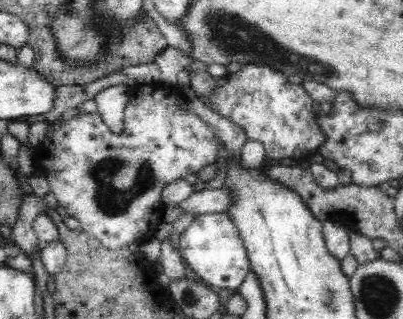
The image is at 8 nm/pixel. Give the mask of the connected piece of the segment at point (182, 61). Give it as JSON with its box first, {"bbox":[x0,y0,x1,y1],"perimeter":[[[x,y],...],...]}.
{"bbox":[155,44,195,86],"perimeter":[[[167,44],[163,48],[163,52],[157,52],[155,54],[155,64],[159,68],[159,78],[157,80],[163,82],[163,84],[175,86],[179,72],[193,68],[193,62],[195,62],[195,56],[193,54],[181,52],[179,48]]]}

